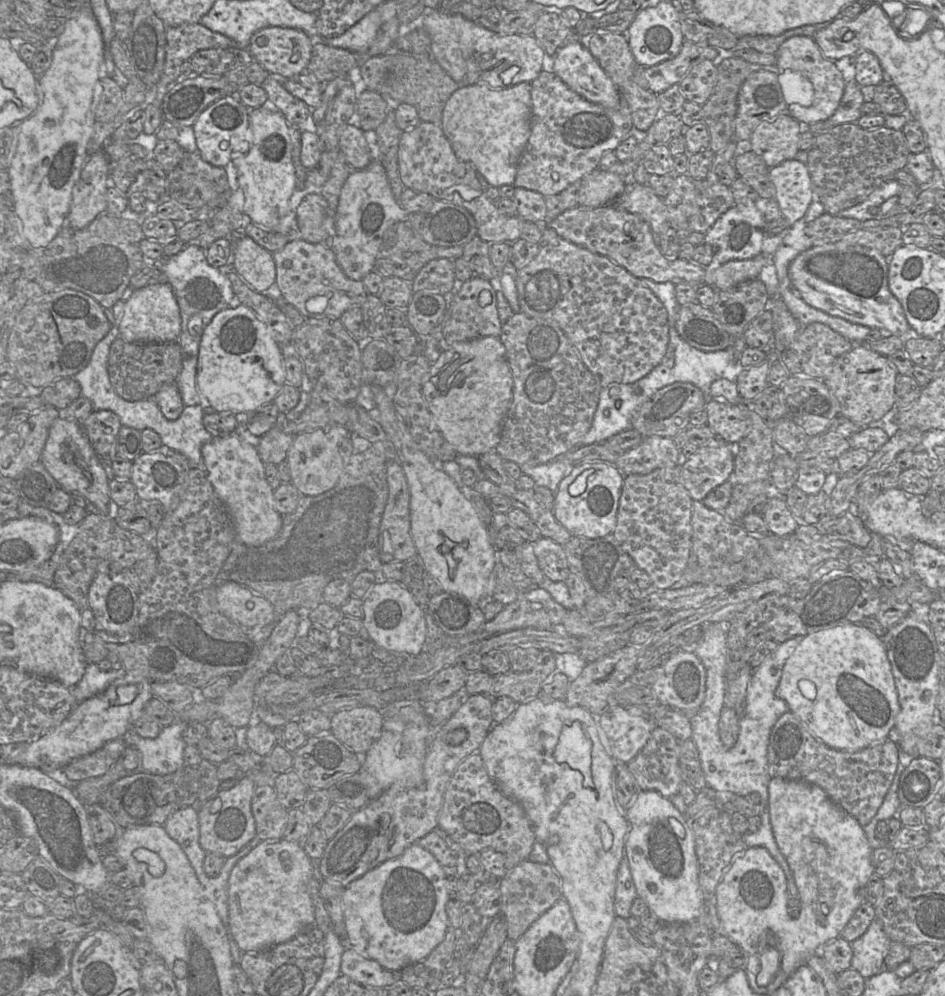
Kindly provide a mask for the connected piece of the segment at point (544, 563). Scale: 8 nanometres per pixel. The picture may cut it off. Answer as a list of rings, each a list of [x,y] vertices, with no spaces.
[[[544,537],[533,542],[532,546],[544,576],[554,582],[565,582],[570,569],[563,546]]]

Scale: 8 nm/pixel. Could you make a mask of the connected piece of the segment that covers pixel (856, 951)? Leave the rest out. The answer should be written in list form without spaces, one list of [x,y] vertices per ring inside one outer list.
[[[875,918],[867,931],[850,944],[853,951],[851,968],[858,971],[864,979],[883,970],[890,939],[880,919]]]

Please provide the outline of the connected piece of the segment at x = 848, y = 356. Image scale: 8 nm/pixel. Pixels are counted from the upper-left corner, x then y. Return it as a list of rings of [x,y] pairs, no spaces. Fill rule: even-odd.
[[[855,345],[840,356],[824,383],[836,397],[842,416],[860,427],[881,419],[895,403],[895,384],[898,372],[888,357],[861,345]]]

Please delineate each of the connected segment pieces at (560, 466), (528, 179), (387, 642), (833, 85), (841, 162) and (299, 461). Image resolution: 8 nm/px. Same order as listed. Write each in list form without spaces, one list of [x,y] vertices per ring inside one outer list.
[[[560,456],[546,464],[519,467],[533,479],[536,486],[546,487],[555,494],[561,481],[570,474],[574,466],[566,456]]]
[[[545,69],[531,82],[532,129],[528,143],[519,160],[514,186],[553,196],[567,189],[571,184],[582,180],[598,169],[602,155],[614,151],[628,136],[635,133],[632,115],[627,101],[621,96],[620,105],[609,109],[591,103],[571,90],[551,69]]]
[[[378,579],[363,599],[363,626],[374,644],[390,652],[418,656],[428,641],[424,612],[400,582]]]
[[[795,36],[785,41],[777,54],[776,73],[788,114],[807,126],[828,120],[837,110],[847,84],[836,63],[827,59],[813,38]]]
[[[845,123],[829,129],[817,136],[814,145],[808,151],[807,167],[812,181],[814,199],[819,200],[827,213],[839,215],[843,210],[864,202],[872,192],[882,184],[893,180],[897,171],[905,169],[910,151],[904,134],[885,126],[865,130],[856,123]]]
[[[331,427],[295,436],[288,452],[292,483],[303,496],[317,496],[333,489],[353,455],[352,434],[345,427]]]

